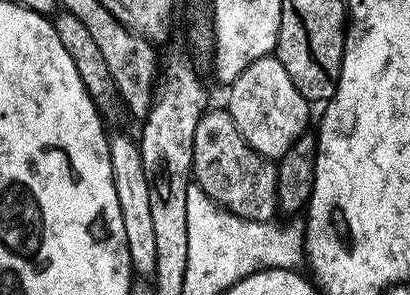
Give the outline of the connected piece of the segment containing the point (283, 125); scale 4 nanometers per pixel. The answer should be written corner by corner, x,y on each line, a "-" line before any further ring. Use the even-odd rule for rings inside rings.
271,54
260,58
248,65
242,73
229,85
230,117
236,122
240,134
264,158
283,156
307,131
306,123
310,120
311,105
292,86
292,78
288,78
288,70
278,60
277,55

